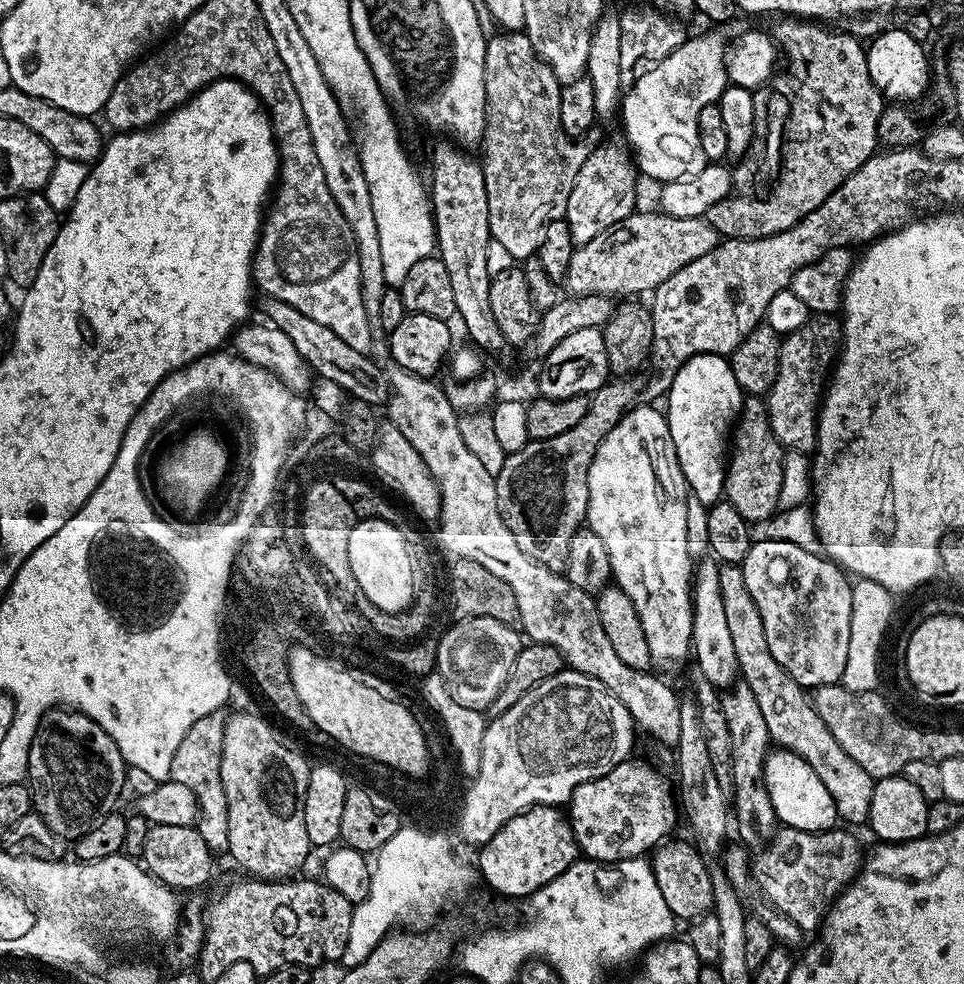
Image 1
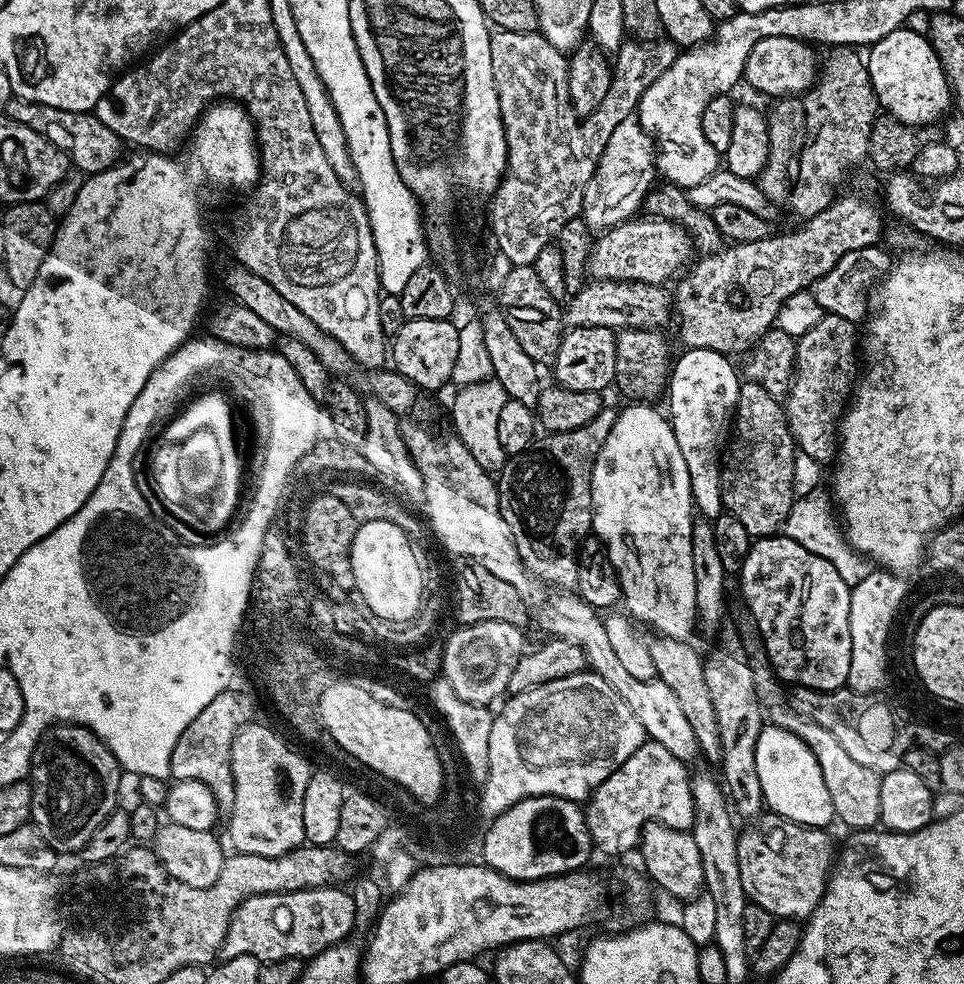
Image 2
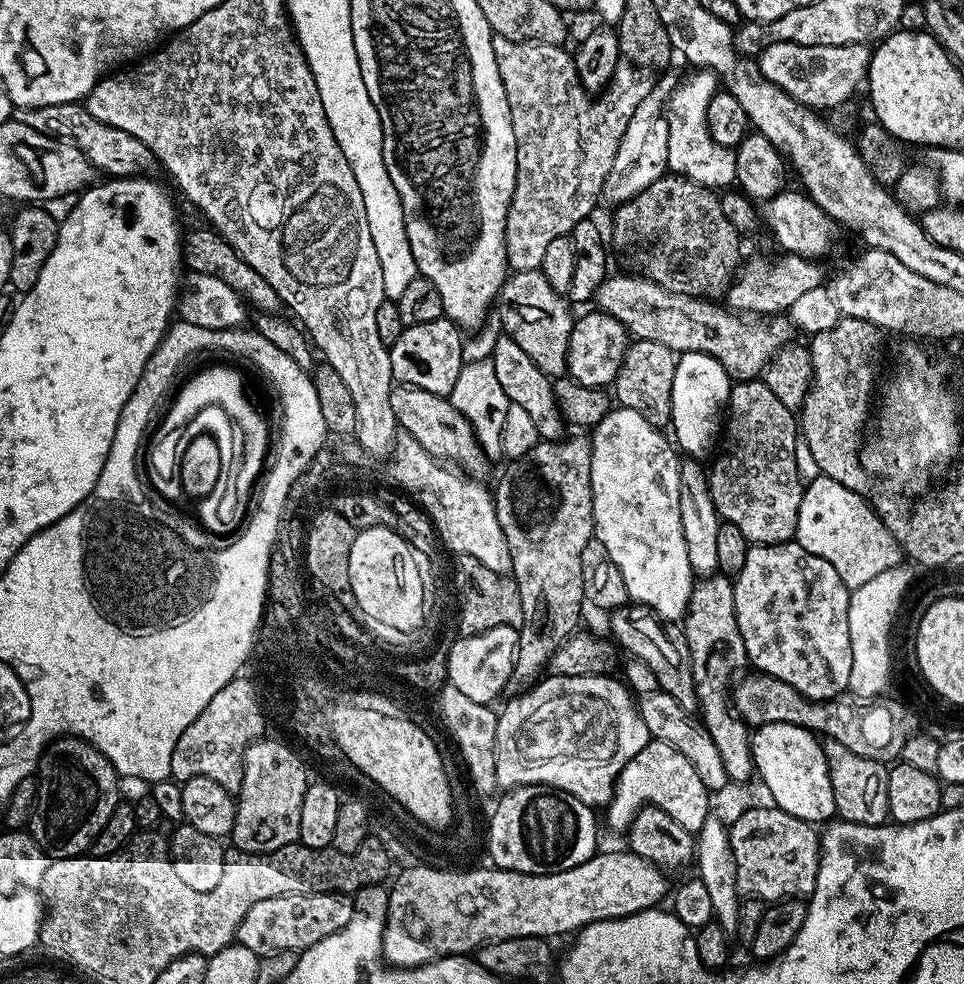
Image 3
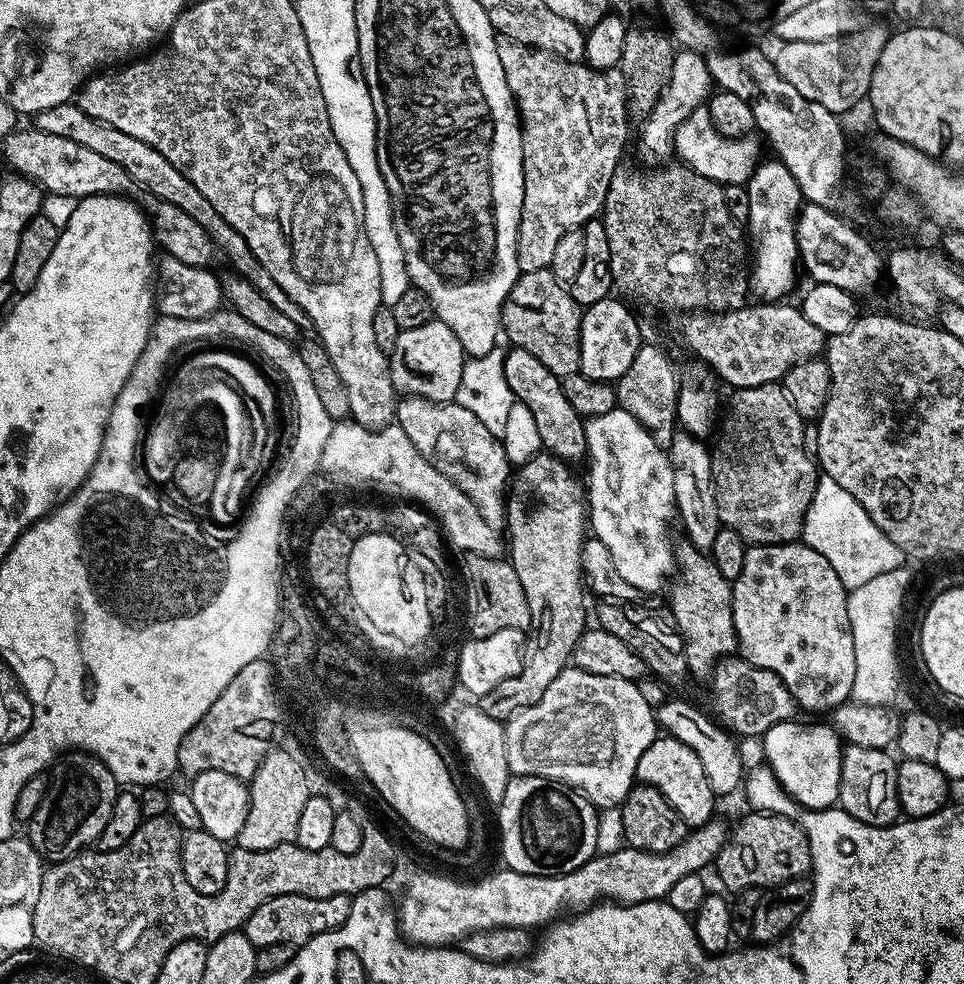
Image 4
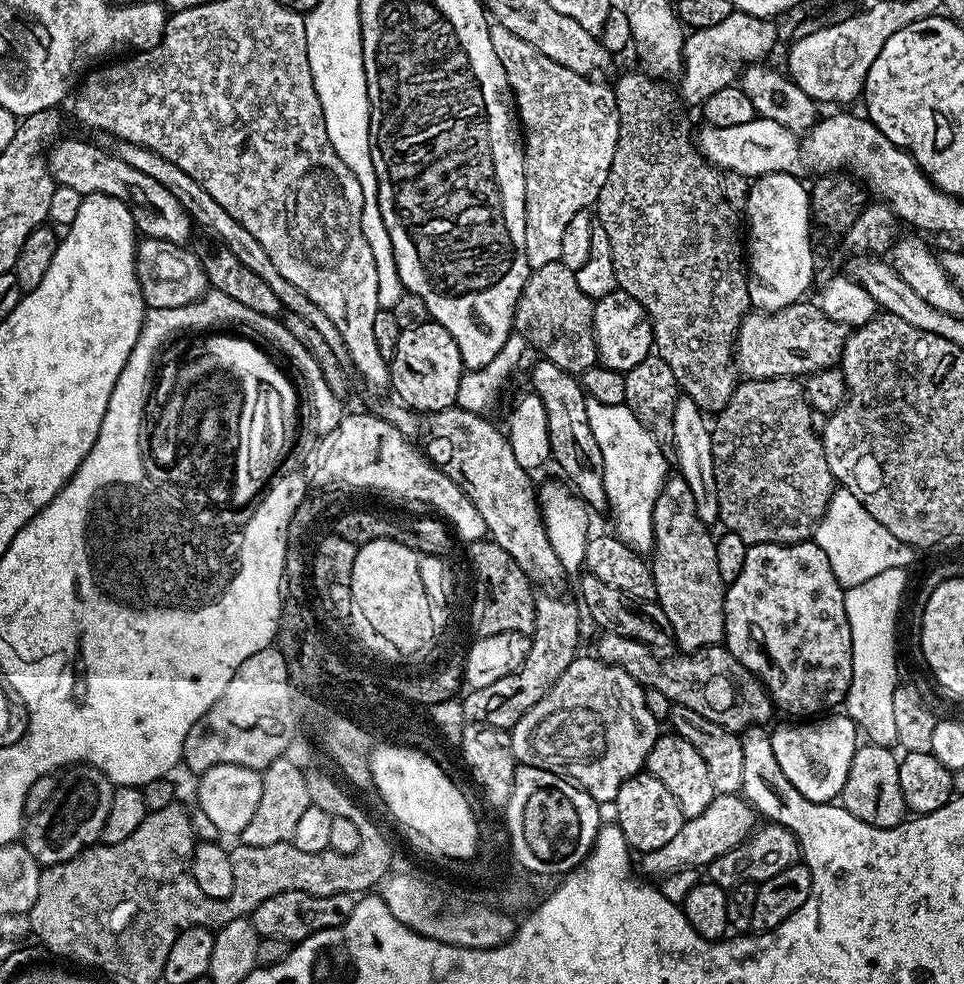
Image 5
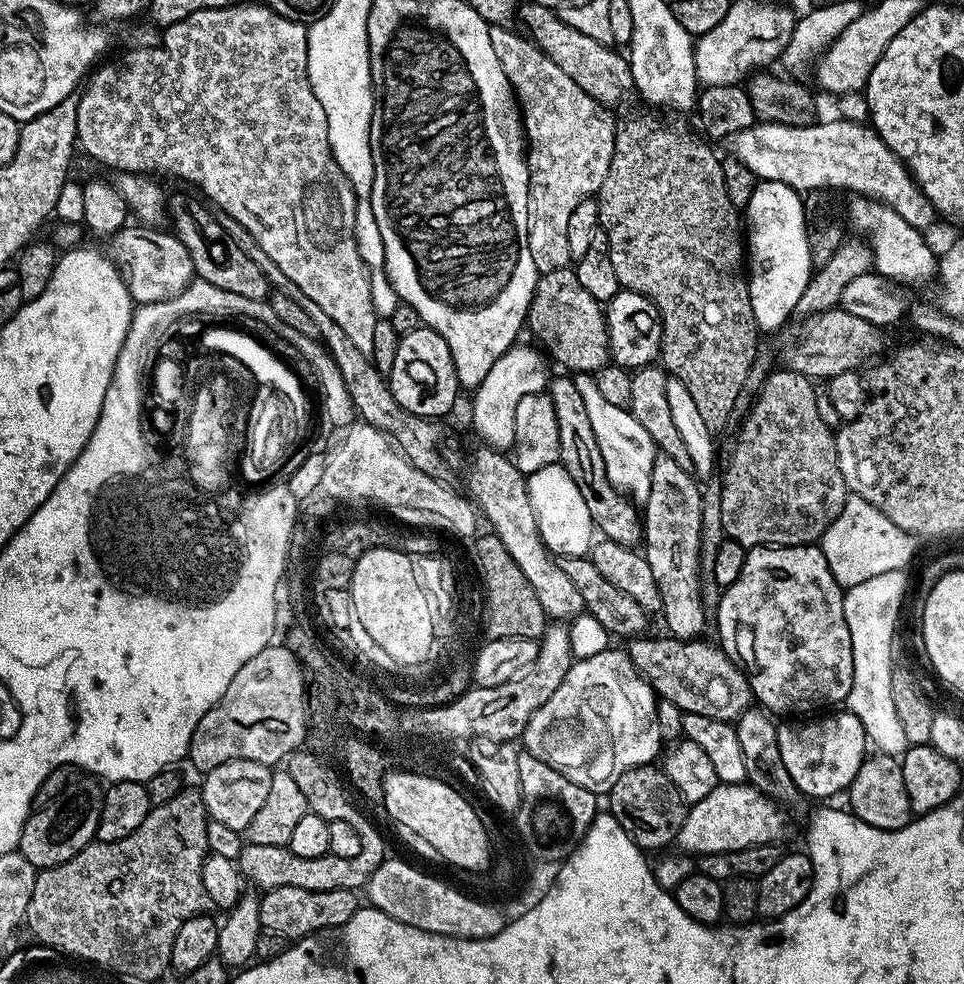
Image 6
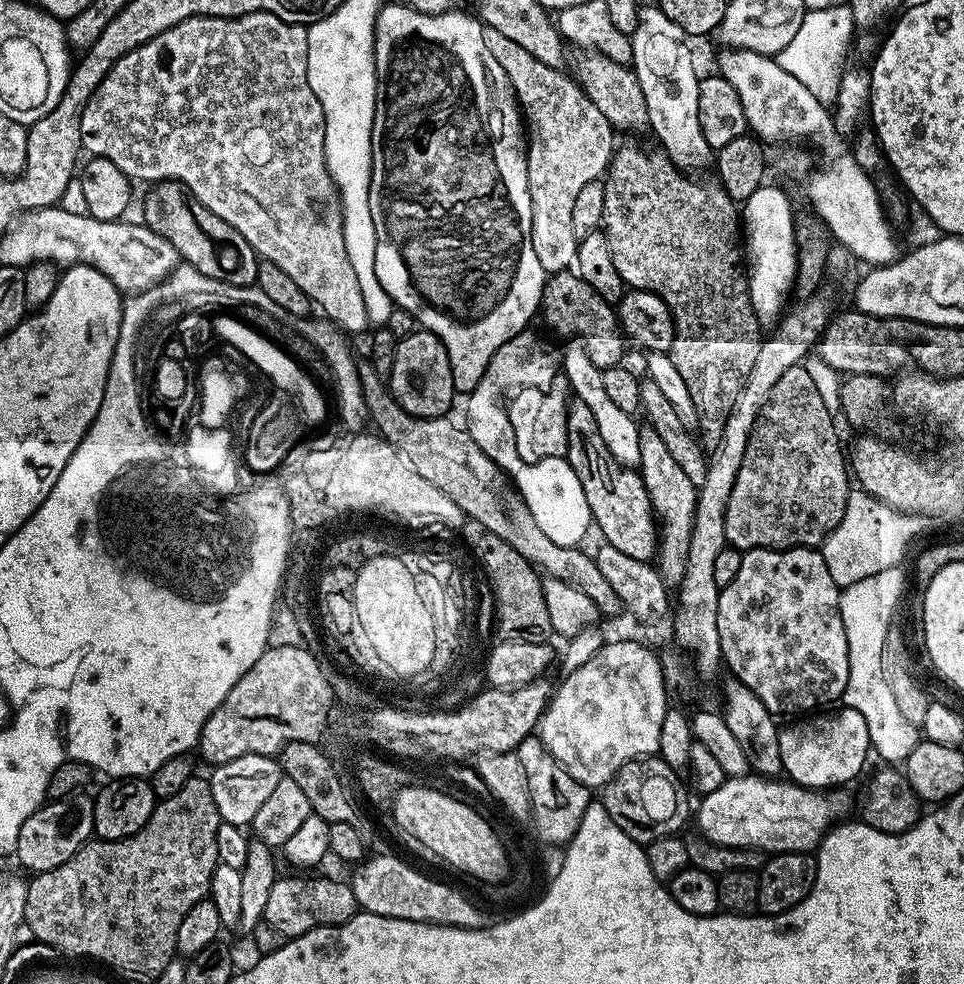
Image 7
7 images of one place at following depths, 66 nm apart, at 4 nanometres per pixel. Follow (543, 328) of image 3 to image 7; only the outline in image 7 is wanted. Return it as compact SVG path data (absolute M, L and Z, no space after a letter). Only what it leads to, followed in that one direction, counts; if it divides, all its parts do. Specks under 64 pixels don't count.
M575 271L554 272L547 277L544 296L540 299L540 312L544 320L556 332L568 336L573 332L579 343L590 354L590 362L601 370L621 367L626 337L620 327L618 312Z

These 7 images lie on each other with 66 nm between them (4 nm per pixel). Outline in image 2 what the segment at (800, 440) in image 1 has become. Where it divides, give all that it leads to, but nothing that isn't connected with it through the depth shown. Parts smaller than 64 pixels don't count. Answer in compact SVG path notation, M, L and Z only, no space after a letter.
M825 314L796 341L796 371L783 401L797 449L819 462L831 461L838 448L838 425L858 376L858 328L853 321Z

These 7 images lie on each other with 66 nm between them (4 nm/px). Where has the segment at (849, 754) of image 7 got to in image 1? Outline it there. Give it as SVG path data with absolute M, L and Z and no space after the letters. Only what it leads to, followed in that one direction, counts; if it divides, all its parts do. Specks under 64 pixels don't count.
M777 747L769 751L764 760L764 769L766 790L770 790L770 802L774 802L776 818L781 825L807 832L827 832L837 823L836 807L834 798L830 798L830 790L822 786L822 778L818 778L818 774L814 774L814 770L810 770L810 766L798 758L798 754Z

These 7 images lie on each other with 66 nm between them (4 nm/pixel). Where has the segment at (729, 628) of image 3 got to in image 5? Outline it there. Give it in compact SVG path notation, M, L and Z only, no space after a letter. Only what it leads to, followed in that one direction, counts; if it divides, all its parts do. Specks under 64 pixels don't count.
M678 474L669 475L662 486L658 502L654 504L654 538L656 539L656 543L650 553L650 567L652 569L652 577L654 578L654 590L656 591L655 603L659 604L662 614L666 614L666 622L668 623L668 629L672 631L672 639L675 647L684 654L701 652L703 648L715 648L724 639L724 594L726 585L722 574L718 574L716 536L708 532L711 532L709 525L704 524L702 518L698 518L698 514L696 513L696 503L694 502L694 494L690 494L690 486L686 486L686 482Z

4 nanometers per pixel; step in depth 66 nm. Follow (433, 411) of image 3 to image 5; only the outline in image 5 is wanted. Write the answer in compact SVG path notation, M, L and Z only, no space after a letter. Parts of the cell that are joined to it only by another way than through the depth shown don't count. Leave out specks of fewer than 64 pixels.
M457 406L435 413L429 420L430 434L426 442L426 455L433 464L443 468L448 477L464 491L466 498L474 502L478 514L482 514L482 522L486 522L486 530L491 543L502 546L518 566L528 575L533 585L544 590L552 590L566 578L566 571L560 565L558 554L554 552L544 529L541 516L541 504L538 499L537 485L532 485L533 477L522 466L518 466L518 458L514 458L514 450L510 446L507 435L500 431L481 413L462 409Z

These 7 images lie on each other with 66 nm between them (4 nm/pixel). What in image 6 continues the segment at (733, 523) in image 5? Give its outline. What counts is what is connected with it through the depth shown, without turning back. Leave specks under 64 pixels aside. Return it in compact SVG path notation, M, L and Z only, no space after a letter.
M782 370L768 377L764 385L760 388L760 393L756 396L756 401L752 404L752 409L748 412L748 417L744 420L744 425L740 428L740 433L736 436L736 445L732 448L732 457L728 460L728 465L724 468L724 481L720 484L720 517L727 539L738 542L747 550L750 548L763 548L771 546L773 548L793 548L799 544L815 545L821 539L824 531L831 526L843 510L844 503L849 498L848 487L842 478L842 470L838 470L838 458L836 457L836 438L833 429L826 423L820 413L820 400L816 396L817 386L811 379L801 373Z

